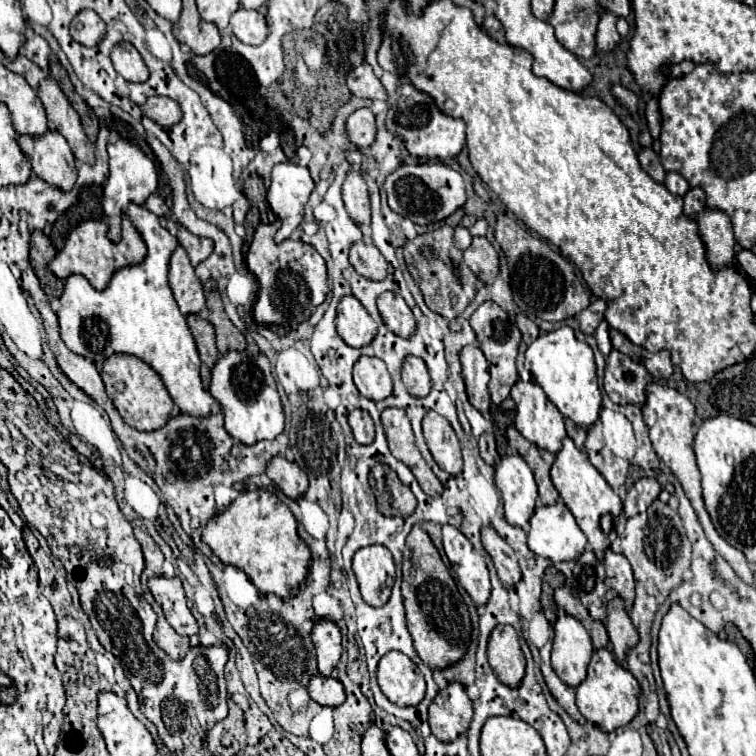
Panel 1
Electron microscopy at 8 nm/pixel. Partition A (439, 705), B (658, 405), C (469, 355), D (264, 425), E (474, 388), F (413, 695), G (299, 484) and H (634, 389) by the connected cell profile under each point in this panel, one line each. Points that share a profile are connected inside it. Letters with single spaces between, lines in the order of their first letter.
A
B
C E
D
F
G
H

